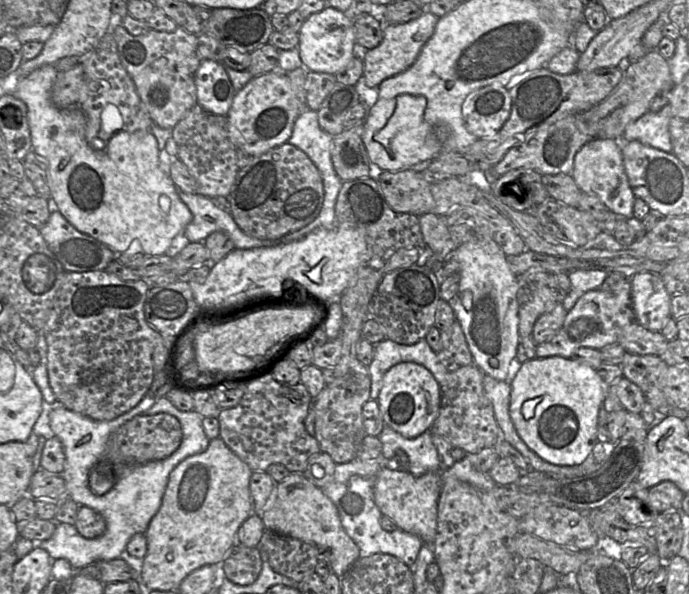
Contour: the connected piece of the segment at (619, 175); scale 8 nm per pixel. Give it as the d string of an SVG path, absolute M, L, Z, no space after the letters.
M594 138L576 153L571 172L577 187L584 193L602 201L609 211L625 219L633 217L635 196L624 169L619 140Z

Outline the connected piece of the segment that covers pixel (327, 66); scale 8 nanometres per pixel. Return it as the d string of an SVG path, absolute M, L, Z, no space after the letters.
M325 7L322 11L310 15L298 32L297 46L303 67L307 71L336 75L356 56L355 30L350 14Z

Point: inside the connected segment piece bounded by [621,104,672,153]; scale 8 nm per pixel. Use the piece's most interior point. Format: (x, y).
(652, 128)

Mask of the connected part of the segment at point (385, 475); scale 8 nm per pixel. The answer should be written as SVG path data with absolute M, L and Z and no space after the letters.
M382 468L374 484L374 500L382 515L393 520L399 529L419 536L424 543L433 543L437 533L441 487L441 472L428 472L416 477L410 472Z

